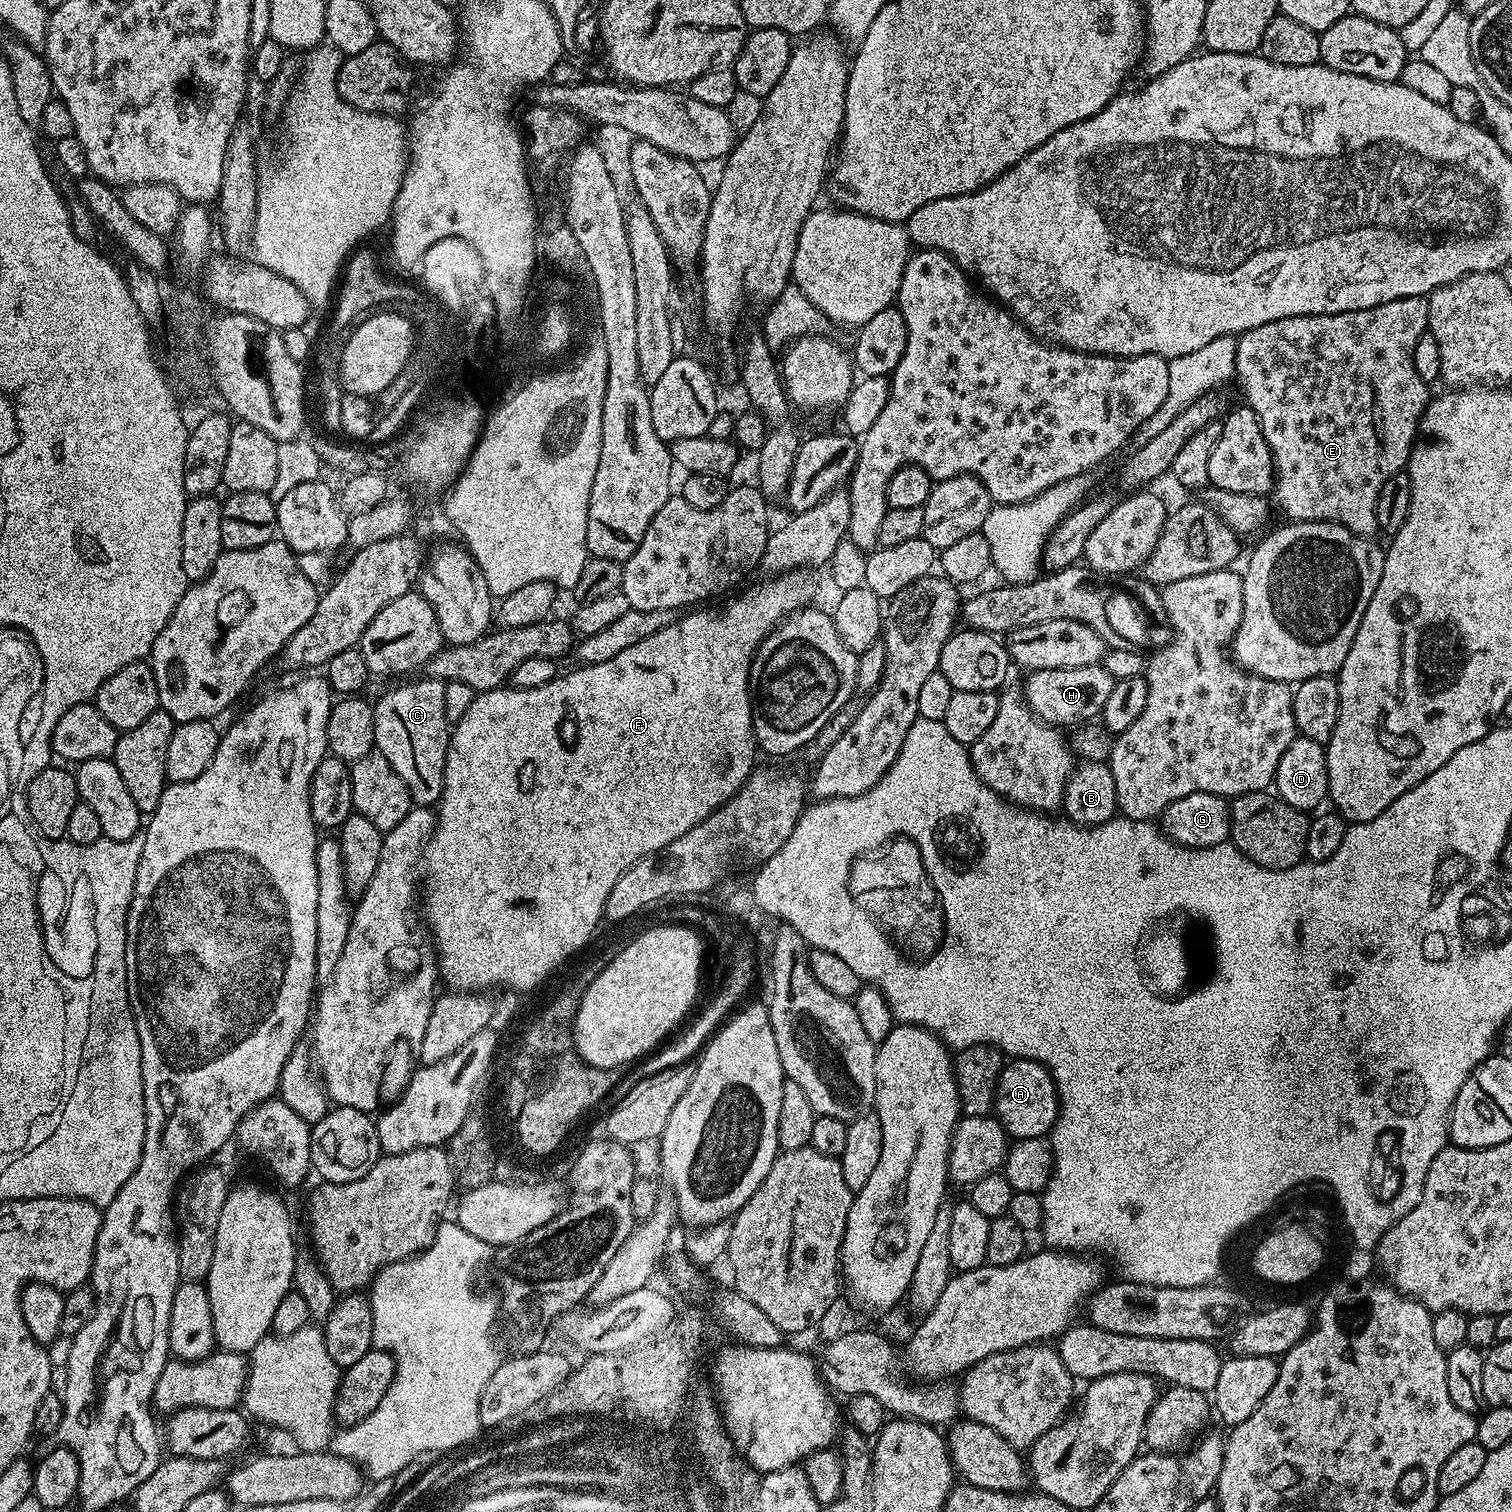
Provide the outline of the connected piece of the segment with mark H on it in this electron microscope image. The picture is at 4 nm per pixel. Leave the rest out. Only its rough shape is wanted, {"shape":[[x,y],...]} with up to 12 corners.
{"shape":[[1103,663],[1028,672],[1029,710],[1065,726],[1099,717],[1116,681]]}

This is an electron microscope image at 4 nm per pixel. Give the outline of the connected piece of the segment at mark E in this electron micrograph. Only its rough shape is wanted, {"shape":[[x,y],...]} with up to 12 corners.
{"shape":[[1428,302],[1278,318],[1235,379],[1288,522],[1378,532]]}

